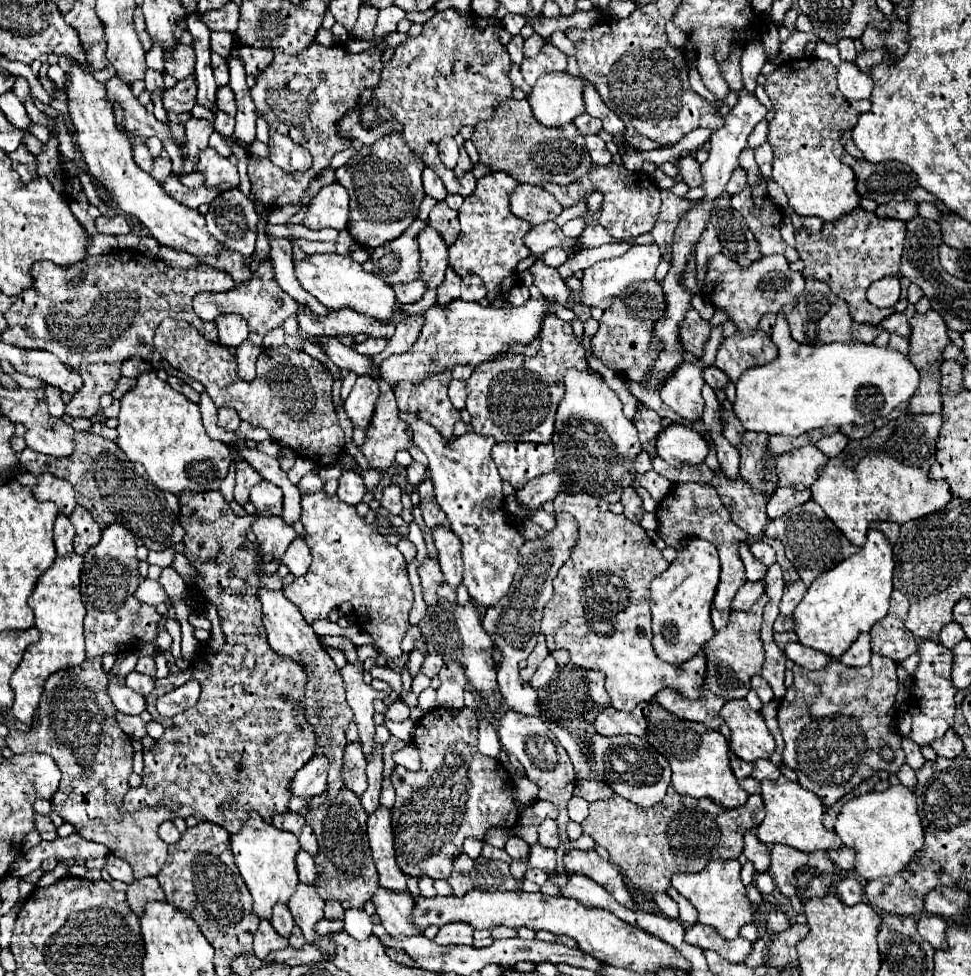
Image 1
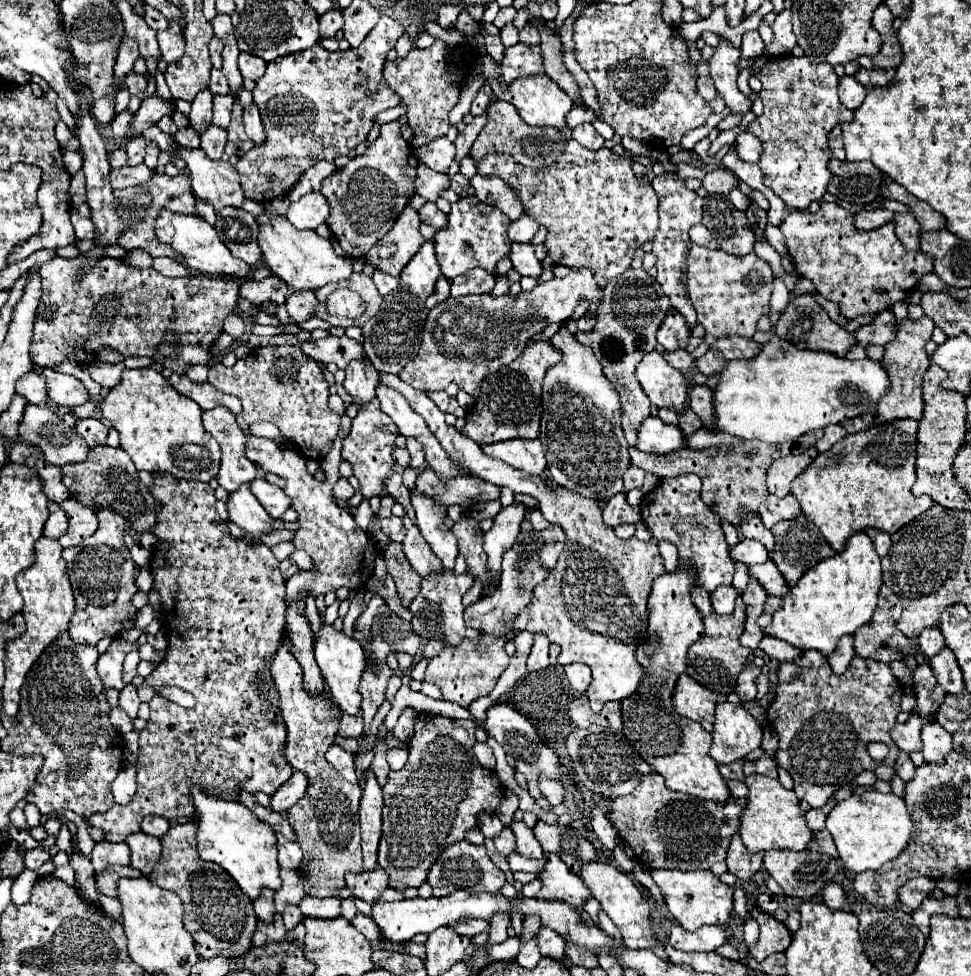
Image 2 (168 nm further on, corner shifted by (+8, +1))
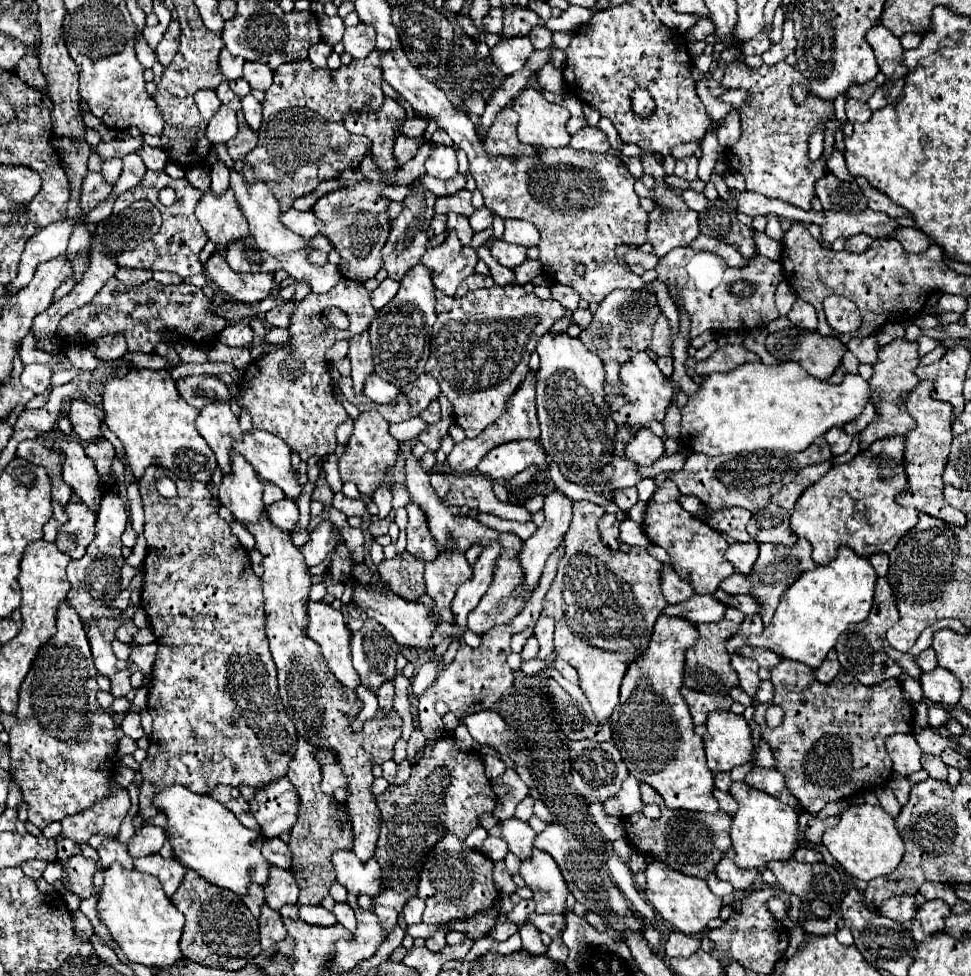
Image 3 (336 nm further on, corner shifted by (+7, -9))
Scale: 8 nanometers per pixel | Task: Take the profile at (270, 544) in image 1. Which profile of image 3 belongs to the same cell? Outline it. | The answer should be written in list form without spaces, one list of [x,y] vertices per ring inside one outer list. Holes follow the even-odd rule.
[[[231,450],[231,472],[223,476],[219,486],[219,500],[239,522],[259,520],[265,504],[261,500],[263,482],[247,464],[247,460]]]

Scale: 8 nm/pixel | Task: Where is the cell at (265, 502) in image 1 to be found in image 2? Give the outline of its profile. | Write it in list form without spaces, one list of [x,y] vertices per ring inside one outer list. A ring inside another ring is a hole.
[[[264,478],[250,482],[250,490],[272,518],[280,518],[290,508],[290,498],[284,494],[284,490],[266,482]]]

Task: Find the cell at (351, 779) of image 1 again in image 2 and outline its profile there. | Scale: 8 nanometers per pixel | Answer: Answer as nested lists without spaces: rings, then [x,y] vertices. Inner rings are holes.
[[[332,744],[326,752],[326,760],[342,774],[342,778],[346,778],[348,782],[358,782],[356,780],[356,768],[354,768],[354,754],[344,750],[338,744]]]

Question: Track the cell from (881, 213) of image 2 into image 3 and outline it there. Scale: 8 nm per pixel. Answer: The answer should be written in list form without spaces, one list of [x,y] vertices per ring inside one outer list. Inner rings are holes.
[[[853,236],[851,240],[845,242],[845,250],[859,254],[859,252],[865,252],[871,246],[871,242],[873,242],[871,236]]]

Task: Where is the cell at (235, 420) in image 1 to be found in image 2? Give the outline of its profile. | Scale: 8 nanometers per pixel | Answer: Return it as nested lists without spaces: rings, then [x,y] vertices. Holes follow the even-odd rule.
[[[216,406],[202,414],[202,424],[222,448],[220,472],[216,476],[218,484],[232,494],[242,484],[252,482],[256,478],[256,466],[244,454],[246,436],[238,428],[234,414],[230,414],[224,406]]]

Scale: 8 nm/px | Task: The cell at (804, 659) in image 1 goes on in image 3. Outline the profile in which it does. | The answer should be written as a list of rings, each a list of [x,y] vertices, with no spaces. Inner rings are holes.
[[[741,646],[741,648],[735,650],[735,654],[745,656],[745,658],[753,658],[753,660],[757,660],[757,664],[763,666],[763,668],[773,668],[775,664],[779,664],[779,656],[775,656],[775,652],[767,652],[765,648]]]

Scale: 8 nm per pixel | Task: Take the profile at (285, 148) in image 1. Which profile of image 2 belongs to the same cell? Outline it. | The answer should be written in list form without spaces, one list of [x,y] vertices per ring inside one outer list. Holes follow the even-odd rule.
[[[252,104],[248,110],[244,110],[244,126],[246,126],[248,138],[250,138],[256,146],[262,146],[264,140],[266,140],[266,134],[264,134],[264,126],[262,126],[262,118],[260,118],[258,106]]]

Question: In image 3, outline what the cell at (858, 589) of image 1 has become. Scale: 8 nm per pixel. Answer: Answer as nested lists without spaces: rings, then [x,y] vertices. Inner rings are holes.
[[[839,546],[835,560],[827,566],[817,566],[815,570],[805,572],[783,592],[771,624],[765,626],[759,636],[749,636],[745,644],[751,648],[767,648],[781,658],[819,668],[827,652],[835,646],[839,634],[851,624],[859,624],[859,620],[867,618],[873,604],[875,580],[875,570],[867,558],[857,556],[847,546]]]

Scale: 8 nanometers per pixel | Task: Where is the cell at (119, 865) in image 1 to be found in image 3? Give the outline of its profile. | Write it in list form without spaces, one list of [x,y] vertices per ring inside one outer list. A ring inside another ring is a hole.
[[[107,838],[97,852],[99,852],[99,860],[103,862],[103,868],[107,868],[105,864],[113,864],[113,862],[121,862],[125,868],[133,868],[133,860],[127,852],[127,846],[121,844],[117,838]]]

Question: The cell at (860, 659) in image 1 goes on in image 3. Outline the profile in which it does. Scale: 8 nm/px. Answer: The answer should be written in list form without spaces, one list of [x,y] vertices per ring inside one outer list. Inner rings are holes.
[[[831,650],[827,654],[827,658],[823,660],[823,664],[815,670],[815,680],[827,684],[827,682],[831,682],[837,676],[839,670],[841,670],[841,666],[839,666],[839,660],[837,660],[837,652]]]

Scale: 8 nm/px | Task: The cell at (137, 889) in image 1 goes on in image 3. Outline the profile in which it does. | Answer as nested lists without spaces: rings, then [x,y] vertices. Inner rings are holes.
[[[73,856],[67,860],[67,864],[63,868],[69,876],[69,882],[63,884],[59,894],[71,892],[81,898],[91,898],[95,894],[95,890],[93,890],[93,876],[97,872],[95,860],[83,858],[83,856]]]

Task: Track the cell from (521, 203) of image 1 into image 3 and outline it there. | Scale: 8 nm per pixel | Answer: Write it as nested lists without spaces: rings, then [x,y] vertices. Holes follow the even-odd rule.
[[[481,208],[481,210],[473,212],[473,216],[469,218],[473,232],[483,232],[485,228],[491,226],[491,222],[493,222],[493,214],[489,212],[489,208]]]

